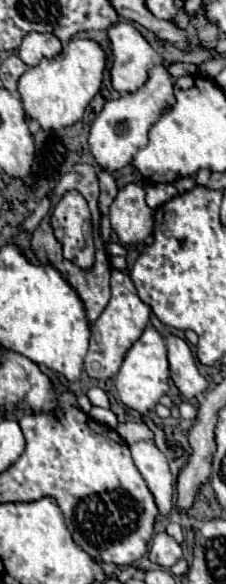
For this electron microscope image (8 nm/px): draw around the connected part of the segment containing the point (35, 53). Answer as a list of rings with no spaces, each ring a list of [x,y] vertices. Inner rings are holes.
[[[30,33],[22,39],[18,47],[20,59],[28,65],[34,67],[38,65],[44,57],[54,57],[62,49],[62,43],[56,35],[46,35],[46,33]]]

